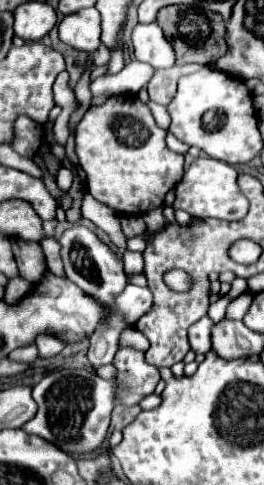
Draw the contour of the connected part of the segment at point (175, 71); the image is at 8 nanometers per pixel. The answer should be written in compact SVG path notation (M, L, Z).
M193 63L193 65L175 65L172 69L156 71L156 73L154 73L154 77L152 77L152 79L150 79L150 83L148 83L150 99L152 99L154 103L168 105L168 103L170 103L170 99L176 95L176 83L178 83L178 79L180 79L182 75L188 75L188 73L192 74L204 67L204 65Z

